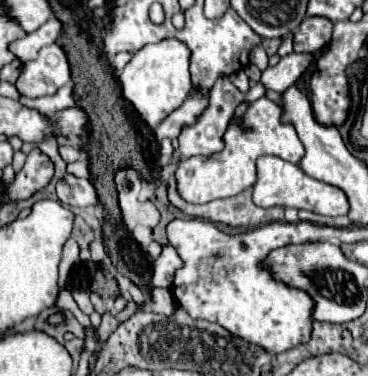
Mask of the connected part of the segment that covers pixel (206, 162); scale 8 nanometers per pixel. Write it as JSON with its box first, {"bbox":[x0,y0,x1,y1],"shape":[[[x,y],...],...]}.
{"bbox":[176,98,304,204],"shape":[[[258,98],[256,102],[248,104],[242,120],[230,120],[222,140],[224,150],[212,156],[192,156],[182,158],[176,166],[176,188],[182,200],[192,204],[206,204],[218,198],[230,198],[244,190],[248,190],[256,182],[256,160],[264,154],[278,156],[292,164],[298,164],[304,156],[304,146],[292,124],[280,122],[282,108],[268,98]]]}

